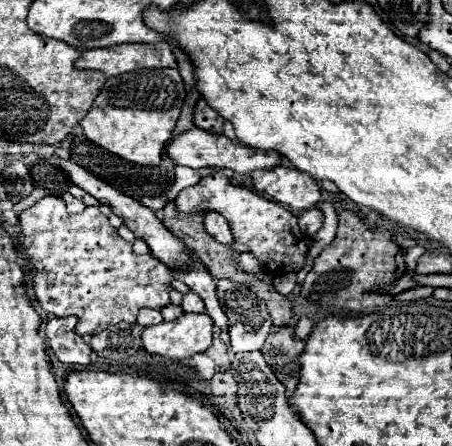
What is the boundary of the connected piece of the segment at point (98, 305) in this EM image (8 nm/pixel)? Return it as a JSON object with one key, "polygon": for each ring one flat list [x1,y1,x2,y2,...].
{"polygon":[[47,195,19,213,19,221,25,235,25,255,35,269,33,289,39,305,51,315,75,315,79,319,77,335,97,335,121,321,135,323,139,309,161,309,171,303,171,269,151,255,135,255,131,243,117,235,117,229,97,207,69,215,61,197]]}

